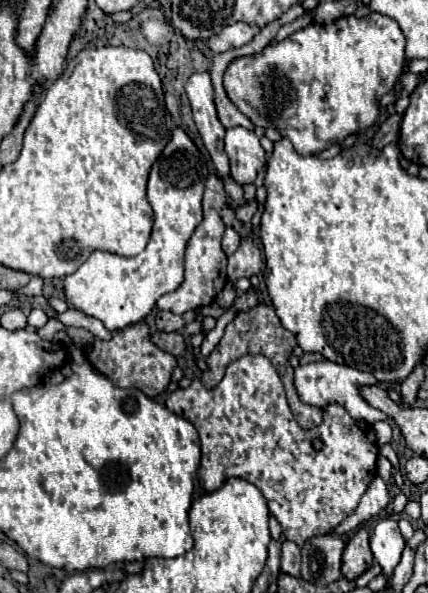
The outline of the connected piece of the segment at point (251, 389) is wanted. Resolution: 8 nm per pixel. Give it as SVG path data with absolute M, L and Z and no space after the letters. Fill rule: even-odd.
M244 355L230 363L224 379L214 389L206 389L200 379L194 379L188 389L176 389L174 393L168 393L166 407L172 413L188 419L200 435L200 483L196 487L196 495L216 491L230 477L242 477L260 489L270 513L282 525L286 539L294 541L300 547L308 537L326 533L328 529L340 525L350 513L354 513L366 487L376 477L378 445L372 425L352 419L340 405L328 405L324 409L324 421L322 425L318 425L318 429L302 429L290 413L276 369L264 355ZM314 437L322 439L322 451L316 451L310 445Z

